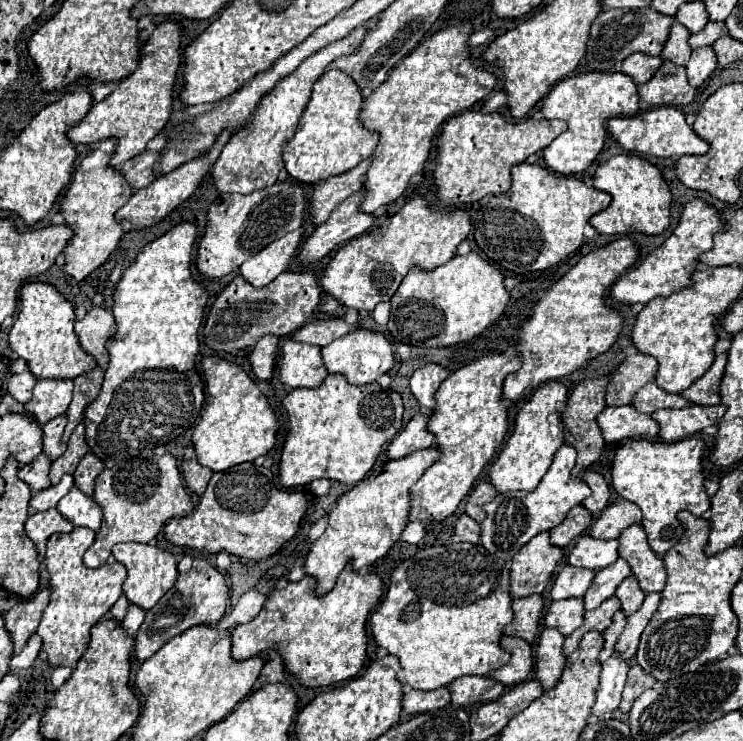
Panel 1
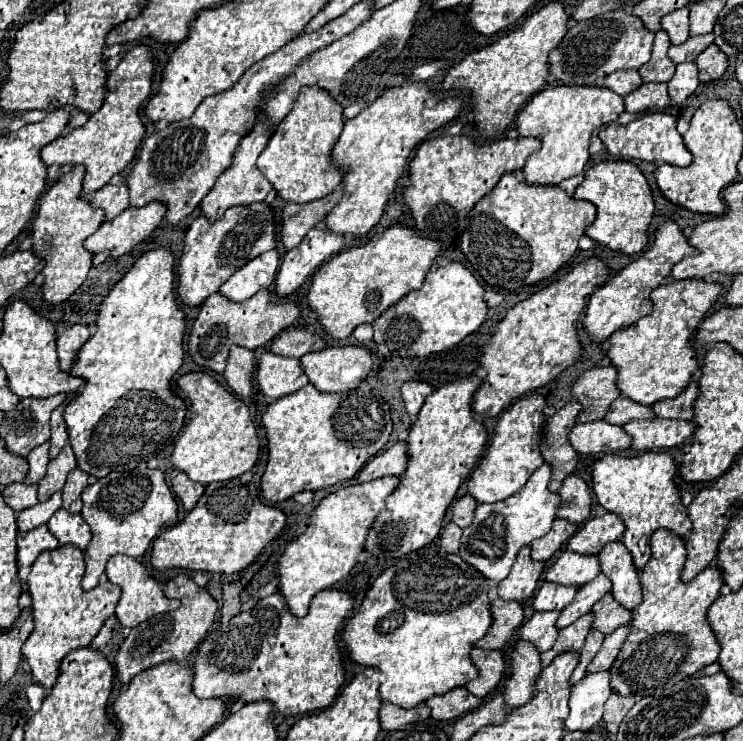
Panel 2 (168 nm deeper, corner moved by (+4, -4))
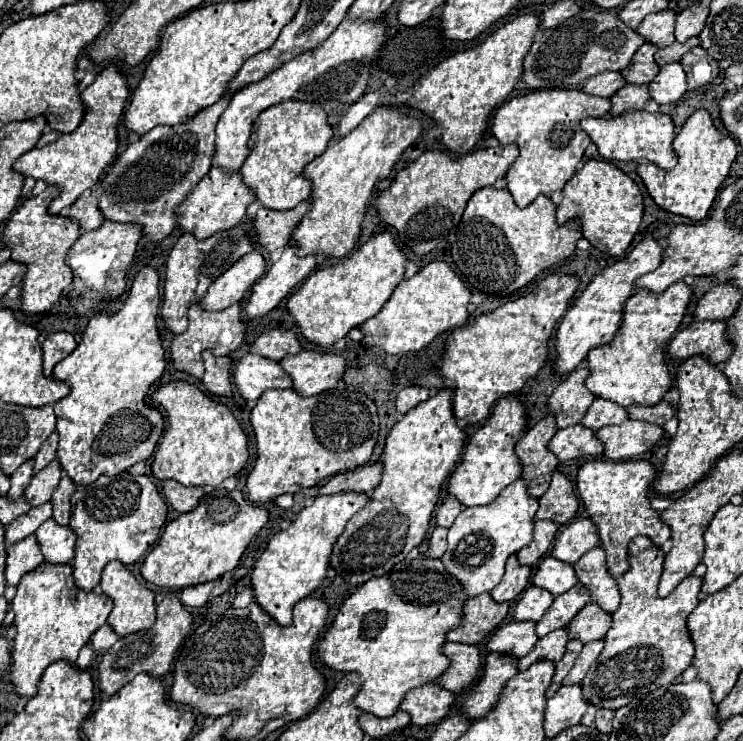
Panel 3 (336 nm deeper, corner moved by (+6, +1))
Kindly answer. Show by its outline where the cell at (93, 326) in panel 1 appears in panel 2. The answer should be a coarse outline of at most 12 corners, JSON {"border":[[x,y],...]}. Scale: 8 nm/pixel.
{"border":[[74,325],[58,337],[58,369],[70,371],[90,331]]}

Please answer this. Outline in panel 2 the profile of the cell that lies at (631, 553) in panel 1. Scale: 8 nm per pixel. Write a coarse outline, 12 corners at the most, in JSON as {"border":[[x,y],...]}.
{"border":[[612,541],[598,553],[612,597],[628,609],[642,603],[630,551]]}

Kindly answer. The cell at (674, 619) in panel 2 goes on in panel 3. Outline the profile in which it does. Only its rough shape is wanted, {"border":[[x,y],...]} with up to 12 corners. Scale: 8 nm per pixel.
{"border":[[630,542],[606,646],[580,682],[622,708],[694,660],[702,578],[658,596],[666,552]]}

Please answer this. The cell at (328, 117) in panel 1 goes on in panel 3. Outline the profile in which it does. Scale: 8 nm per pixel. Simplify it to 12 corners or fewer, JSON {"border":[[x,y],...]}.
{"border":[[320,104],[256,120],[244,182],[272,210],[312,194],[304,168],[334,130]]}

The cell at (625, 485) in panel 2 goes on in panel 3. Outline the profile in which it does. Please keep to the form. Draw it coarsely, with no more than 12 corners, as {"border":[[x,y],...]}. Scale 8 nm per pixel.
{"border":[[596,458],[576,488],[618,578],[628,544],[658,546],[670,526],[650,506],[650,460]]}

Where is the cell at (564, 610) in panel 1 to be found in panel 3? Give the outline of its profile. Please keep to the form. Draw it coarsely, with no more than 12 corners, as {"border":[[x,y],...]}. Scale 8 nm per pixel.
{"border":[[508,622],[486,648],[522,658],[538,642],[536,622]]}

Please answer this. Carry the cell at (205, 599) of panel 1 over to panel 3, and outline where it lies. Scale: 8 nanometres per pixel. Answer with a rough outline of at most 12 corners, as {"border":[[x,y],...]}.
{"border":[[178,592],[148,630],[120,638],[98,664],[116,694],[136,674],[164,676],[192,628]]}

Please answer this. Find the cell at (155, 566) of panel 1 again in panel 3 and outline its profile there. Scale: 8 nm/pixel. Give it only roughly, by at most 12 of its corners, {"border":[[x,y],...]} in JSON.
{"border":[[118,560],[100,588],[114,600],[108,624],[118,636],[152,626],[154,592]]}

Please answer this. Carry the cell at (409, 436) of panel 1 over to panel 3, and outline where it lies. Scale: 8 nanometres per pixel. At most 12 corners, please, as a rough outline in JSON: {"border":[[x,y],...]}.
{"border":[[382,462],[332,476],[318,494],[372,492]]}

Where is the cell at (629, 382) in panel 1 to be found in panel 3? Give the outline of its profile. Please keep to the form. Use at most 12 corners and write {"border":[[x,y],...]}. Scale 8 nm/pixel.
{"border":[[572,370],[548,398],[558,428],[580,424],[594,394]]}

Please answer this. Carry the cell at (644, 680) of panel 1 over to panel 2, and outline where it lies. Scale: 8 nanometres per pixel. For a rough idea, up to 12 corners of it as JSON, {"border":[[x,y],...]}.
{"border":[[610,695],[604,723],[620,725],[634,705],[634,697]]}

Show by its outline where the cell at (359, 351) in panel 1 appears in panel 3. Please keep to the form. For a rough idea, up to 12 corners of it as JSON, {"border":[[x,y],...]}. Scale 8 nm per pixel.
{"border":[[302,350],[280,364],[294,390],[314,396],[336,388],[348,360]]}

